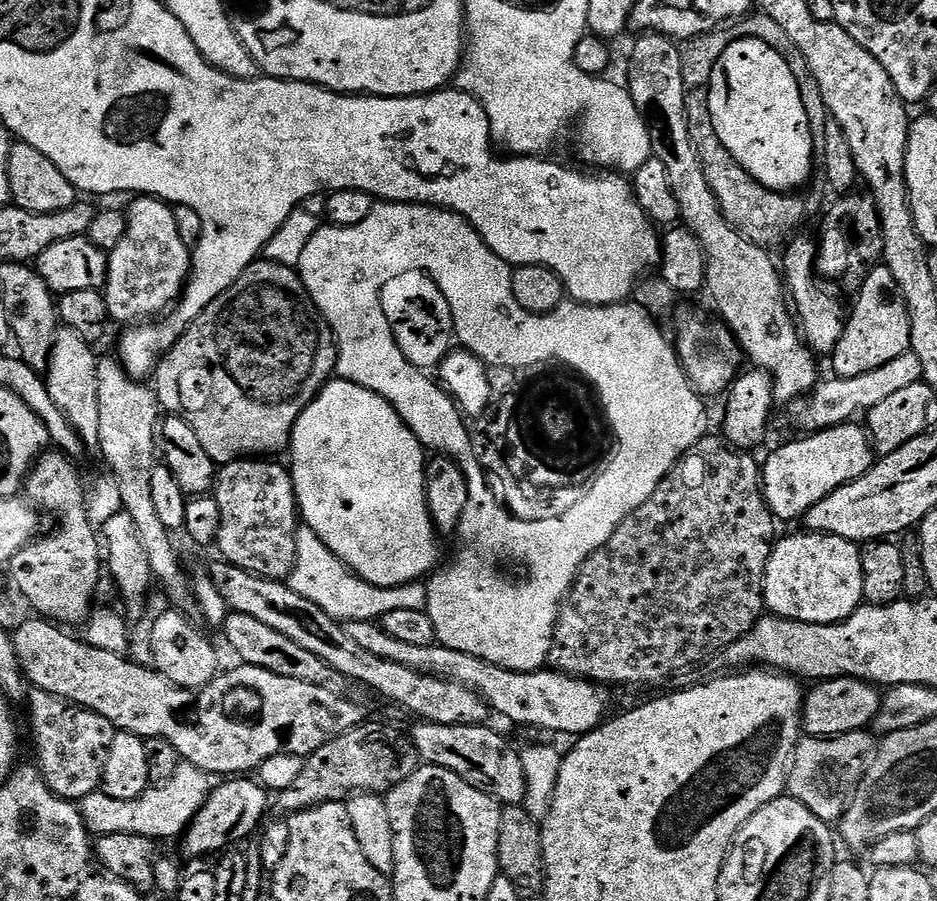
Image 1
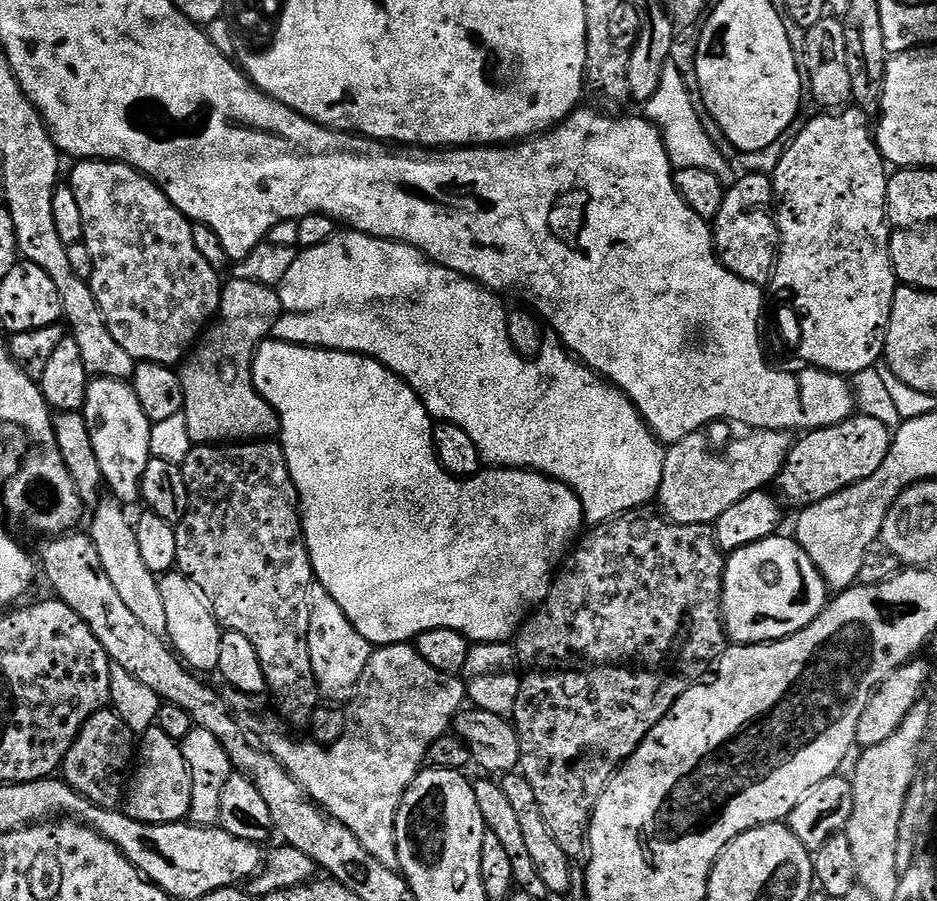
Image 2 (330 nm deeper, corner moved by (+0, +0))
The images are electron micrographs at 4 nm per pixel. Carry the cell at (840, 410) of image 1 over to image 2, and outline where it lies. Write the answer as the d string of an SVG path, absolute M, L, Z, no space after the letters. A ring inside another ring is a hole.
M762 428L744 434L748 436L734 441L725 452L715 452L704 435L703 431L692 432L664 453L658 505L673 524L715 525L716 519L726 514L734 502L765 491L779 478L794 443L788 432Z

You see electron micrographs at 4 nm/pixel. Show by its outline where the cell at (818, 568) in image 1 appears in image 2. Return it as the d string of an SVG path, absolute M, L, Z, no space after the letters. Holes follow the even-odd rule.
M777 534L762 542L754 542L727 557L722 611L726 636L732 644L767 644L769 640L785 640L787 636L793 636L810 626L810 622L814 622L814 618L818 618L820 611L828 605L830 589L824 575L818 570L810 554L806 554L806 550L802 550L802 546L791 535L784 535Z

